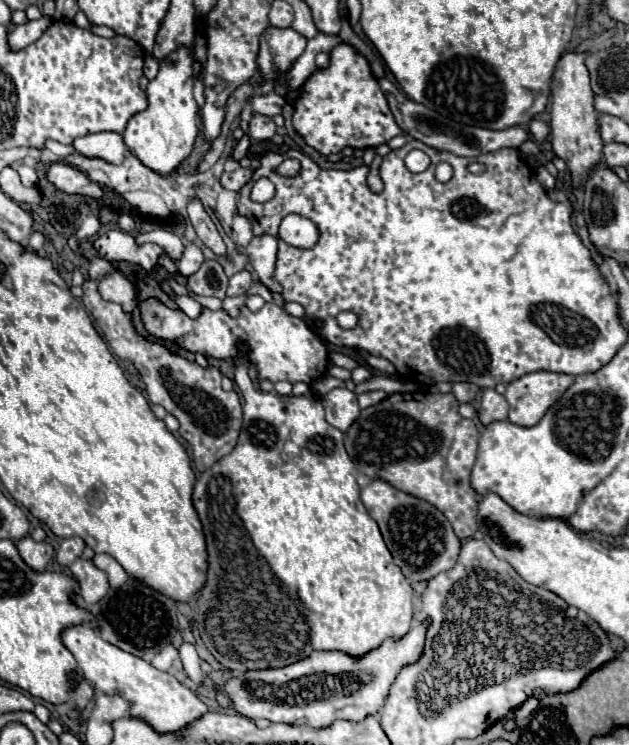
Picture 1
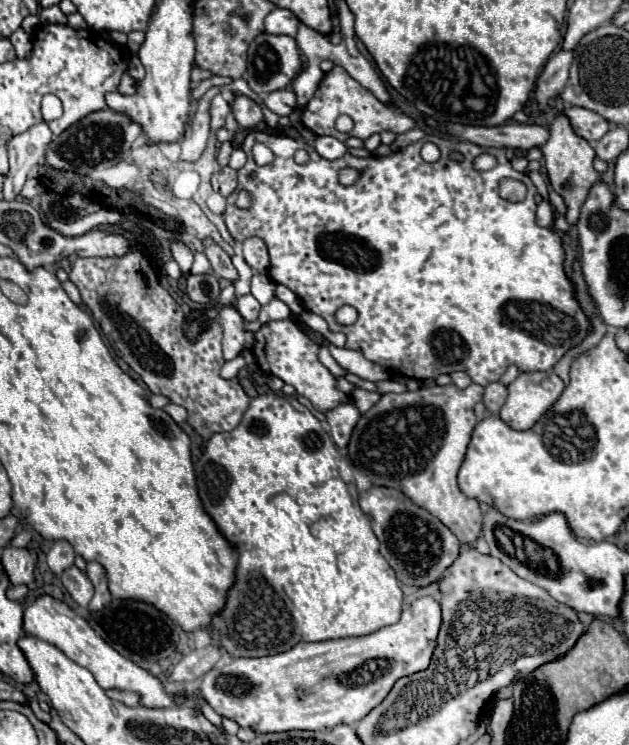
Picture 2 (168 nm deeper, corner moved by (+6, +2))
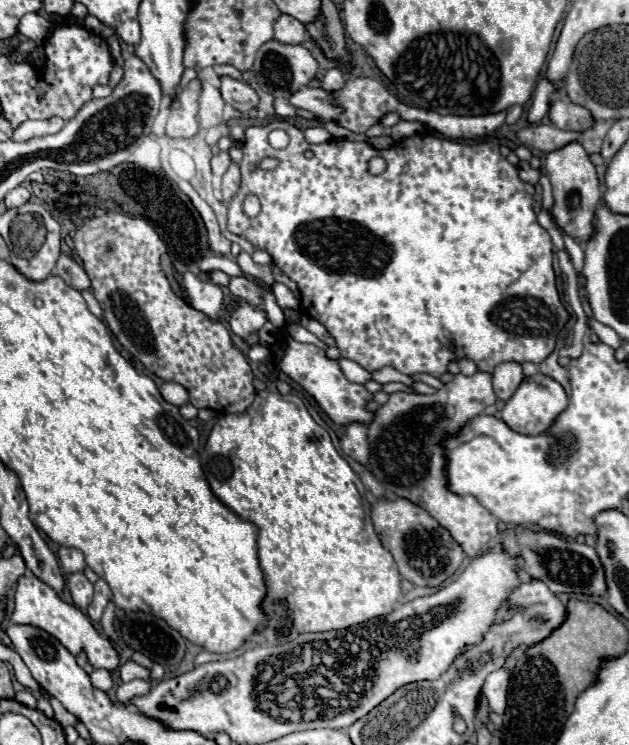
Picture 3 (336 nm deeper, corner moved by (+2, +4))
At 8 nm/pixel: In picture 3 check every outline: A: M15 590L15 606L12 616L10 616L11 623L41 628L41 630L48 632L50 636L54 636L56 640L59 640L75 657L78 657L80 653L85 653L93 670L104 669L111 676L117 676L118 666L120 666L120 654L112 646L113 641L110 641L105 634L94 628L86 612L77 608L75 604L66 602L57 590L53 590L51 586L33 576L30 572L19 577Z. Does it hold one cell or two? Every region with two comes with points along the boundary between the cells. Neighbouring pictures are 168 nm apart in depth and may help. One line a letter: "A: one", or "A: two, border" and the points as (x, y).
A: one

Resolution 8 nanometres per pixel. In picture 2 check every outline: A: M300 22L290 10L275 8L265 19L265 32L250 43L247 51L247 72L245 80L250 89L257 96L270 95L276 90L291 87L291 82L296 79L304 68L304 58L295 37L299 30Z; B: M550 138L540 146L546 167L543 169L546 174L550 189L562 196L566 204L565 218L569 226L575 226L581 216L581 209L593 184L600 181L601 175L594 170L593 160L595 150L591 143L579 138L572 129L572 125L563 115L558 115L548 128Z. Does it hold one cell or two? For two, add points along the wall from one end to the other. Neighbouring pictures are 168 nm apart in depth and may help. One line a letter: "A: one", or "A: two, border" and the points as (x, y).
A: two, border (265, 31), (276, 35), (289, 35), (294, 38)
B: one

